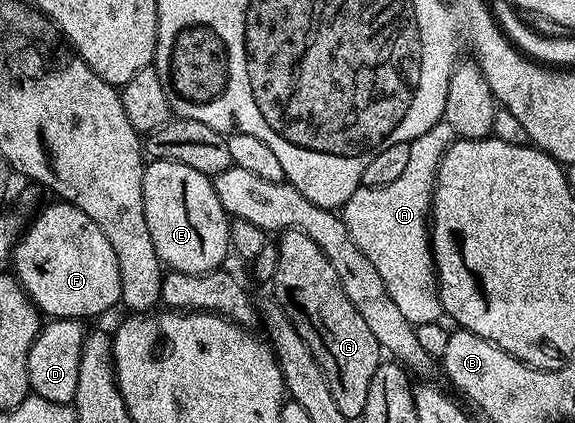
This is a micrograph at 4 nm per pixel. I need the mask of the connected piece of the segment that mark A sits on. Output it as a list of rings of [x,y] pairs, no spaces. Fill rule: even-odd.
[[[443,121],[436,123],[409,144],[411,157],[396,181],[382,187],[357,187],[343,208],[351,241],[355,241],[355,245],[359,245],[371,260],[371,265],[375,265],[399,313],[414,325],[436,323],[443,315],[437,292],[437,269],[433,266],[431,212],[439,165],[456,138],[458,136],[451,125]]]

